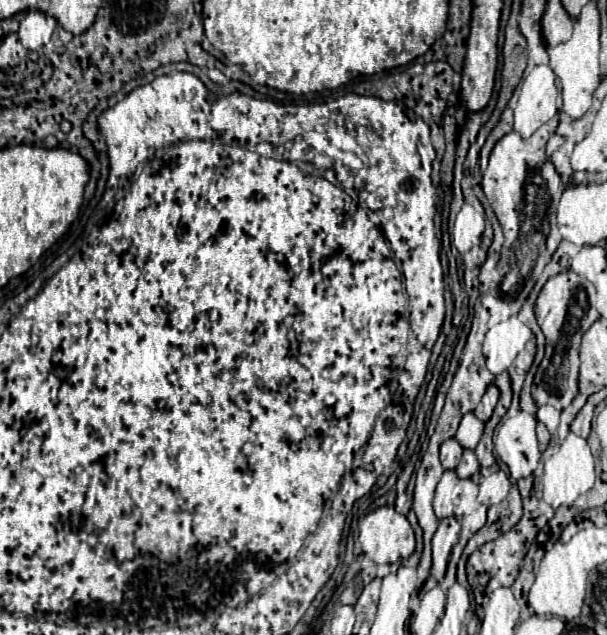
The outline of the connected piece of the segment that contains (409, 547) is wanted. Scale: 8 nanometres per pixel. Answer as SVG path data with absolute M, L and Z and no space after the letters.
M378 507L360 521L360 545L376 565L392 565L414 553L414 531L392 507Z

